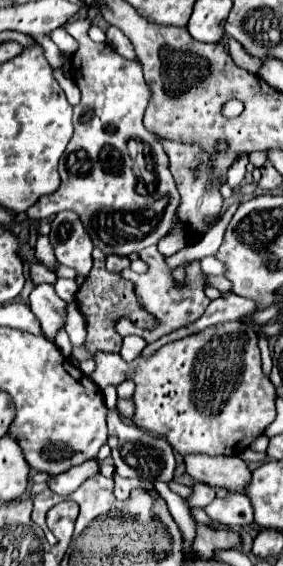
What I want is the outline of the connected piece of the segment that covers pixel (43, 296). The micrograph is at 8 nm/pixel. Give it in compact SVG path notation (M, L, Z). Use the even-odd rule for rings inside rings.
M38 285L30 293L30 309L42 323L46 339L54 339L66 321L66 301L62 301L52 285Z

